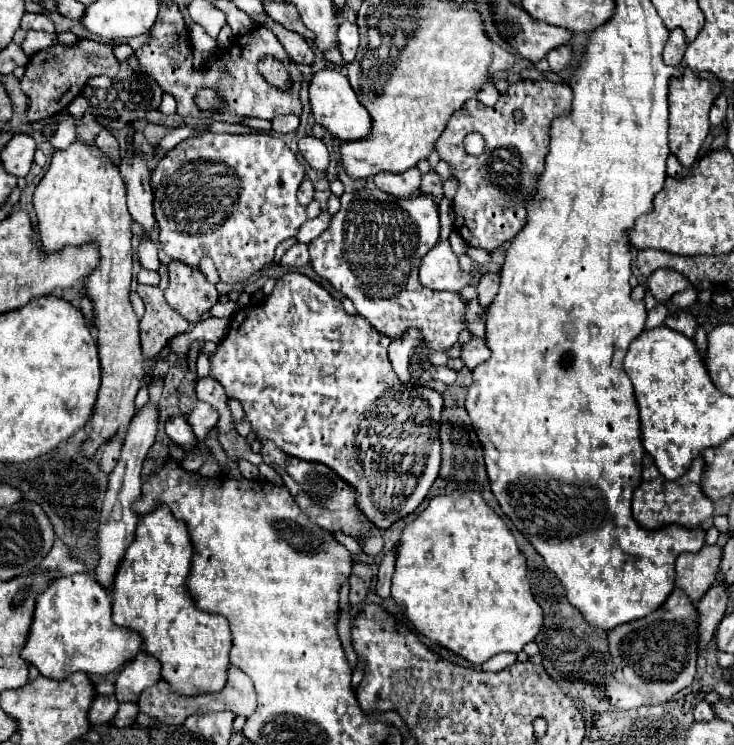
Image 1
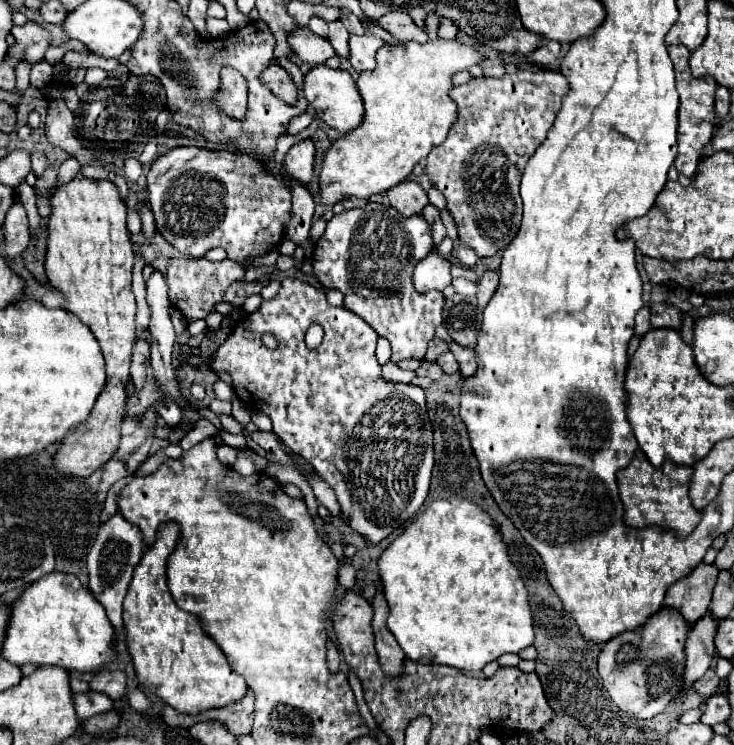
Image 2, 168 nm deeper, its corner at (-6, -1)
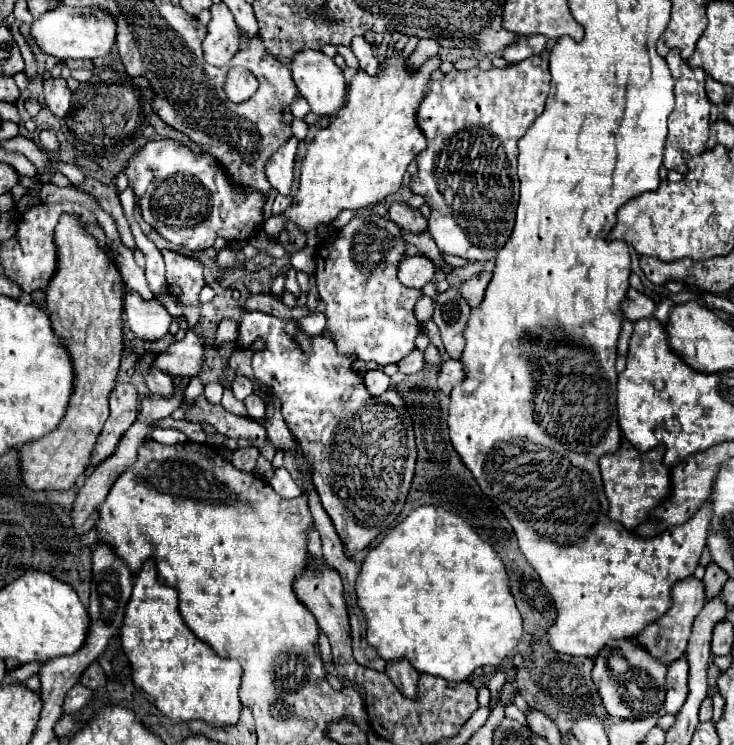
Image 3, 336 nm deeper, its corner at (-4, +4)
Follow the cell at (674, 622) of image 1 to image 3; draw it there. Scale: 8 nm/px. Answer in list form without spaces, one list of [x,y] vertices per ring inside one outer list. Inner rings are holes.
[[[630,638],[612,640],[594,658],[592,682],[596,682],[602,706],[610,716],[620,720],[638,720],[638,718],[648,718],[652,714],[660,714],[666,696],[664,690],[666,670],[668,668],[664,664],[654,660],[634,640]]]

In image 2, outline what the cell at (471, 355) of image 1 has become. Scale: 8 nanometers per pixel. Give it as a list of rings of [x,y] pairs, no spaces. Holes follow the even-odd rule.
[[[452,341],[452,343],[450,343],[450,351],[454,353],[456,361],[460,363],[460,373],[462,373],[464,377],[470,377],[470,375],[474,373],[474,369],[478,369],[474,349],[466,349],[466,347],[458,345],[456,341]]]

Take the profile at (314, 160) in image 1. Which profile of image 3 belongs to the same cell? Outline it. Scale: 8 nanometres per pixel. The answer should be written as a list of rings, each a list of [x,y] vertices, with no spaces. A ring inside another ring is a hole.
[[[290,138],[284,146],[280,146],[264,166],[264,174],[268,176],[268,182],[278,194],[288,196],[294,176],[294,154],[298,148],[298,140]]]

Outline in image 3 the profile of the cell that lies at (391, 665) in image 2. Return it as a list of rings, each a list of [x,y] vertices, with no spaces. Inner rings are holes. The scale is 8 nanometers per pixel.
[[[408,660],[390,662],[386,666],[386,674],[394,682],[394,686],[402,692],[402,696],[408,696],[408,698],[416,696],[416,684],[420,674],[416,674],[416,670],[408,664]]]

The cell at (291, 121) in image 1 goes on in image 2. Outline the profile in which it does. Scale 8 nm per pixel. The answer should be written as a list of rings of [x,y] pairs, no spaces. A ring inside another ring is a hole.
[[[304,113],[304,115],[294,117],[294,119],[290,121],[290,125],[288,125],[288,133],[290,133],[290,135],[298,135],[300,131],[304,131],[304,129],[310,125],[310,121],[312,121],[312,115],[310,115],[310,113]]]

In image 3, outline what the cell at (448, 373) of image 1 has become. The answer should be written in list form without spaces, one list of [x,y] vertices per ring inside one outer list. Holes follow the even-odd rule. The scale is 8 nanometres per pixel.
[[[414,350],[412,354],[408,354],[404,360],[398,362],[398,370],[404,374],[416,374],[424,368],[424,356],[420,350]]]

